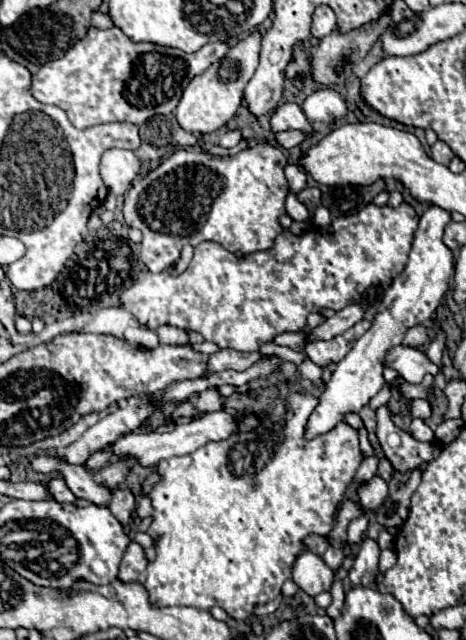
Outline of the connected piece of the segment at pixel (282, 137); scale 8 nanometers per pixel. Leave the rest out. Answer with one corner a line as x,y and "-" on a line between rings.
286,130
286,132
278,132
278,134
276,134
276,142
278,142
282,148
294,148
294,146
298,146
300,142
304,142
306,138
310,138
312,134
316,134
316,130
312,130
310,134
298,132
298,130

